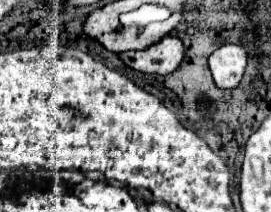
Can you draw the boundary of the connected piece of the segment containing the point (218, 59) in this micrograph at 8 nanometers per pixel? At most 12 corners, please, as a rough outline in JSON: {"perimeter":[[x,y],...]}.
{"perimeter":[[224,44],[208,56],[212,78],[222,90],[240,84],[246,50]]}

